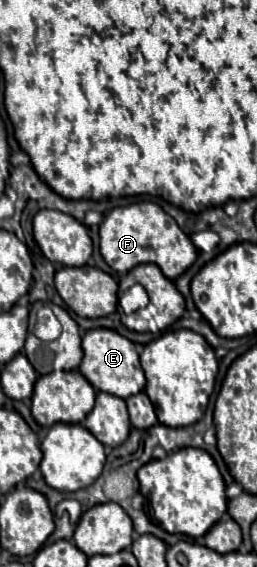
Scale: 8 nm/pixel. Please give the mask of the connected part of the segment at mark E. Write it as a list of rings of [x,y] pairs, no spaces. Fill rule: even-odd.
[[[104,327],[90,329],[82,337],[82,349],[84,349],[84,359],[78,369],[84,377],[88,377],[88,381],[96,391],[104,391],[128,399],[132,393],[140,393],[144,389],[146,377],[138,361],[136,345],[130,339],[122,337],[112,329],[104,329]]]

